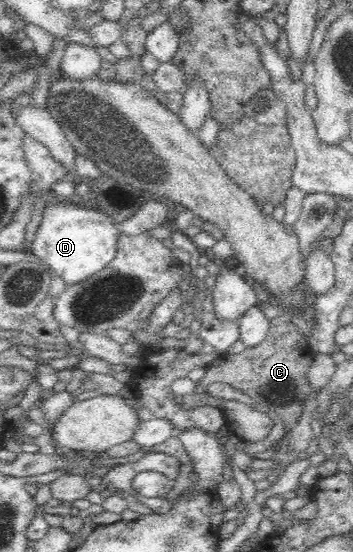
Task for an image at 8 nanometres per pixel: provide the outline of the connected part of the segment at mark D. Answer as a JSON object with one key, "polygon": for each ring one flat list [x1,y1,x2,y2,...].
{"polygon":[[71,199,69,204,48,204,44,219,36,232,30,253,36,255,50,272,64,281,66,288,90,280,116,260,119,249,119,228,98,210,82,208]]}

